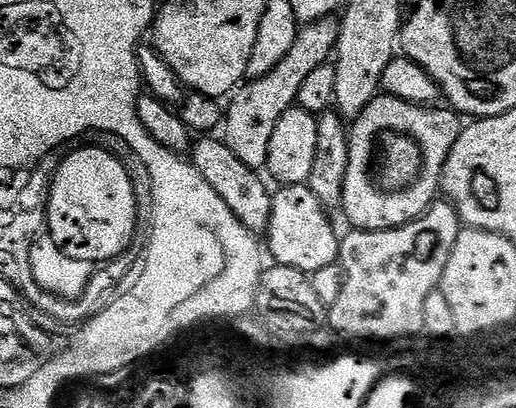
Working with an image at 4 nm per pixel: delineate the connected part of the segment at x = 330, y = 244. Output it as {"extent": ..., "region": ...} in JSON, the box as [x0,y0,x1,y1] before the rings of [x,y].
{"extent":[265,184,340,273],"region":[[[285,184],[274,189],[271,196],[271,217],[269,226],[265,233],[267,244],[271,247],[271,260],[276,264],[293,266],[297,270],[305,273],[313,273],[322,270],[323,267],[336,263],[339,258],[340,233],[335,233],[335,228],[331,225],[328,209],[323,207],[321,202],[317,202],[317,194],[309,190],[306,184]]]}

